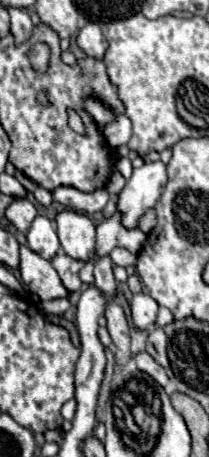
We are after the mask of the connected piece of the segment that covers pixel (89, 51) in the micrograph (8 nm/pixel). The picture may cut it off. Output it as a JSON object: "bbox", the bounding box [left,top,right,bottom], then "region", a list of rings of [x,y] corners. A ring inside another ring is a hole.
{"bbox":[76,23,108,59],"region":[[[86,23],[78,35],[76,35],[76,43],[78,47],[88,55],[88,57],[94,57],[94,59],[102,59],[106,49],[108,49],[108,41],[104,39],[102,35],[102,29],[98,23]]]}

